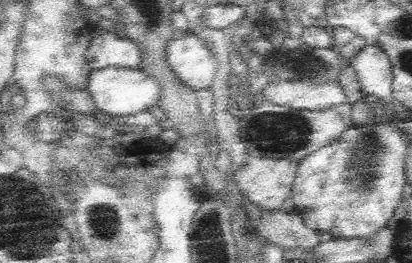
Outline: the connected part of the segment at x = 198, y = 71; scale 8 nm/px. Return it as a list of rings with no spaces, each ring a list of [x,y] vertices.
[[[196,35],[174,39],[166,47],[168,63],[174,75],[192,91],[208,89],[216,75],[216,59],[210,55],[206,43]]]

